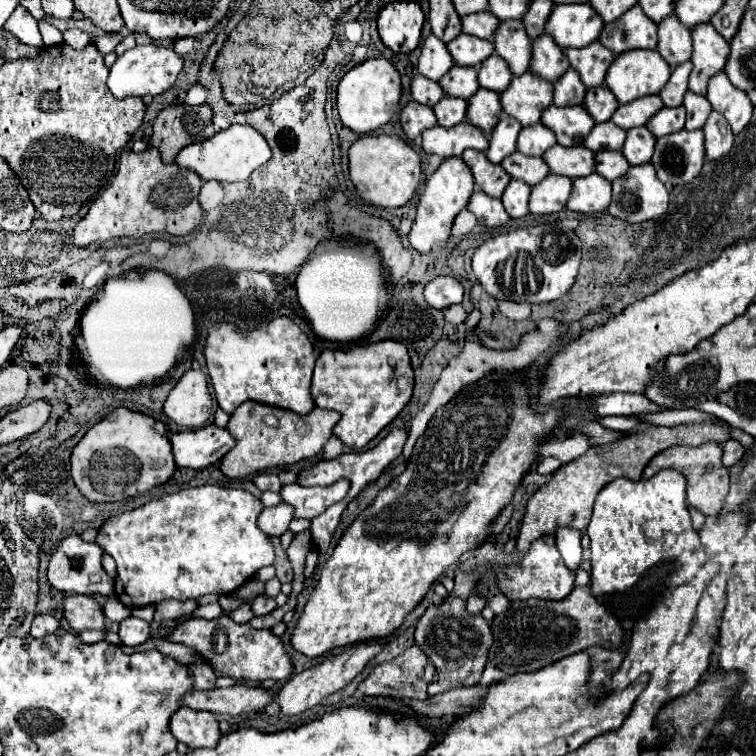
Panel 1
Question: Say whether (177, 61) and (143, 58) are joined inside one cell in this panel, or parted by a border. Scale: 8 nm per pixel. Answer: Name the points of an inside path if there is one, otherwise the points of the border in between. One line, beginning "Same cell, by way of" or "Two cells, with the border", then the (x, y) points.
Same cell, by way of (167, 53)

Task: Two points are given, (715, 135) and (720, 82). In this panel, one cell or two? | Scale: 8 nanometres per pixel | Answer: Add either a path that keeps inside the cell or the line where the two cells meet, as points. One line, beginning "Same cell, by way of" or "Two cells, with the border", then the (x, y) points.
Two cells, with the border (713, 110), (716, 110), (718, 111), (718, 113), (721, 113), (728, 120), (729, 126), (732, 128), (732, 131), (735, 134)

